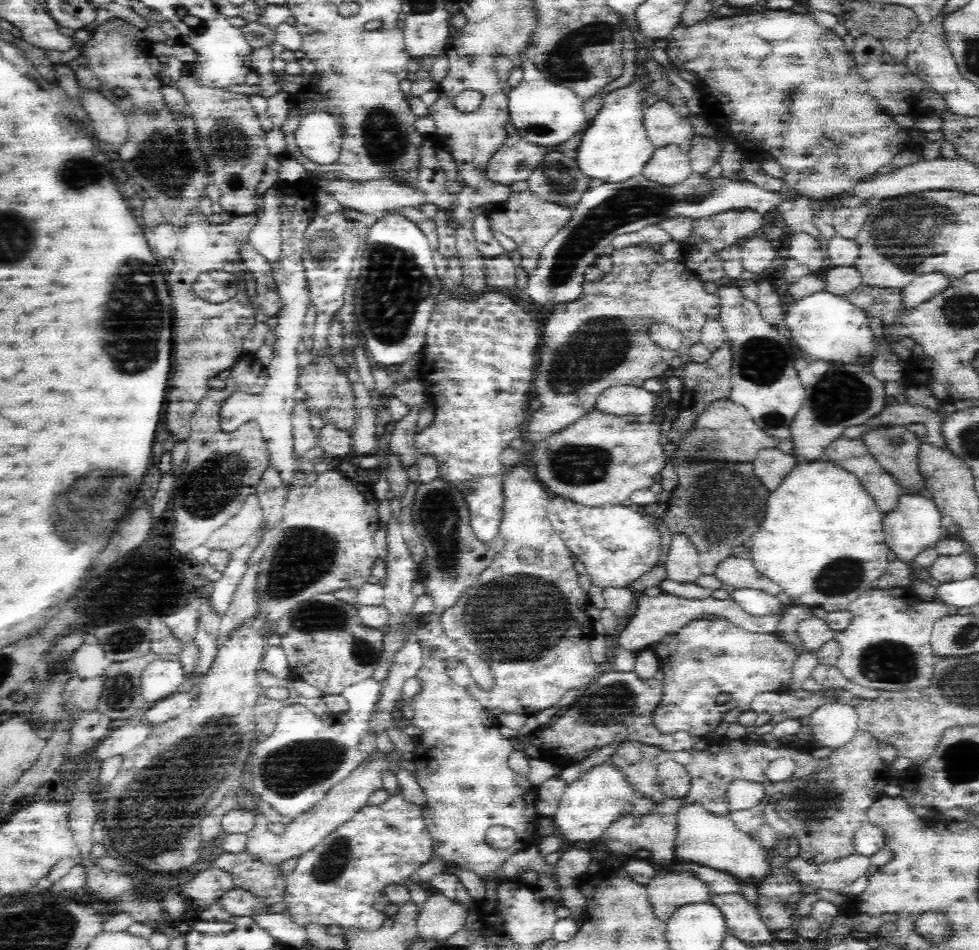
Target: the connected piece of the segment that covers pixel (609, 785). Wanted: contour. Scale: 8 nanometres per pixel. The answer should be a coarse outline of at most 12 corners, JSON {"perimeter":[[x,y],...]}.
{"perimeter":[[614,758],[572,782],[554,816],[570,844],[598,842],[656,802]]}

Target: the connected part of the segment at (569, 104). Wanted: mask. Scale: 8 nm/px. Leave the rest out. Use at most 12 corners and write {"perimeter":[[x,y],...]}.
{"perimeter":[[522,58],[508,94],[516,132],[560,146],[586,122],[572,88]]}

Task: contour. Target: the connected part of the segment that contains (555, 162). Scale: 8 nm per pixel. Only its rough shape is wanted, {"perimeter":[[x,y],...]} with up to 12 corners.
{"perimeter":[[550,152],[526,180],[540,200],[574,208],[592,180],[574,154]]}

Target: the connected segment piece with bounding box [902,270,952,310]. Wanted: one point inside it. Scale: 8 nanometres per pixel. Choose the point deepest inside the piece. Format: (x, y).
(923, 287)

